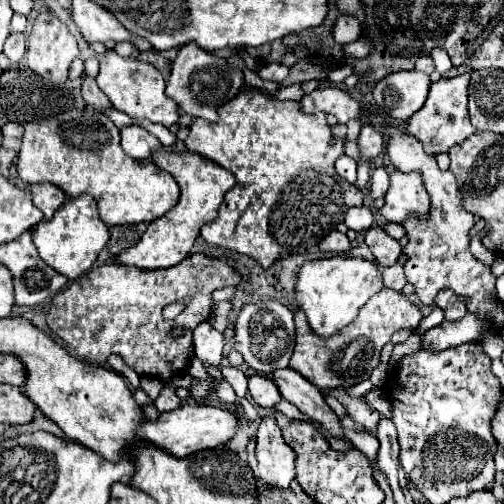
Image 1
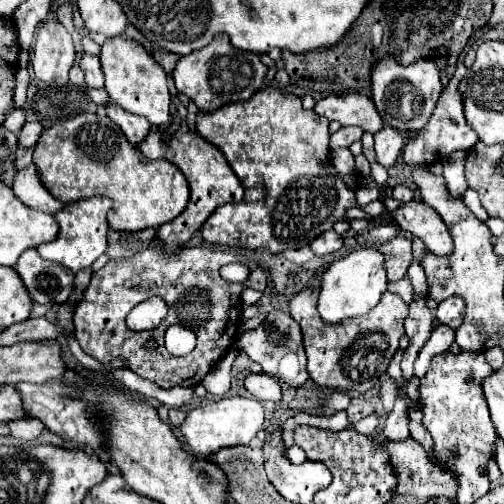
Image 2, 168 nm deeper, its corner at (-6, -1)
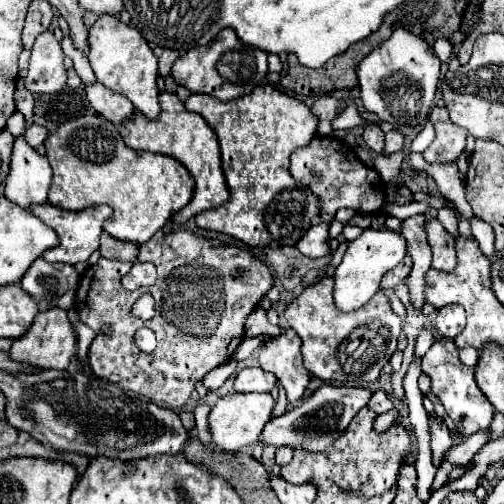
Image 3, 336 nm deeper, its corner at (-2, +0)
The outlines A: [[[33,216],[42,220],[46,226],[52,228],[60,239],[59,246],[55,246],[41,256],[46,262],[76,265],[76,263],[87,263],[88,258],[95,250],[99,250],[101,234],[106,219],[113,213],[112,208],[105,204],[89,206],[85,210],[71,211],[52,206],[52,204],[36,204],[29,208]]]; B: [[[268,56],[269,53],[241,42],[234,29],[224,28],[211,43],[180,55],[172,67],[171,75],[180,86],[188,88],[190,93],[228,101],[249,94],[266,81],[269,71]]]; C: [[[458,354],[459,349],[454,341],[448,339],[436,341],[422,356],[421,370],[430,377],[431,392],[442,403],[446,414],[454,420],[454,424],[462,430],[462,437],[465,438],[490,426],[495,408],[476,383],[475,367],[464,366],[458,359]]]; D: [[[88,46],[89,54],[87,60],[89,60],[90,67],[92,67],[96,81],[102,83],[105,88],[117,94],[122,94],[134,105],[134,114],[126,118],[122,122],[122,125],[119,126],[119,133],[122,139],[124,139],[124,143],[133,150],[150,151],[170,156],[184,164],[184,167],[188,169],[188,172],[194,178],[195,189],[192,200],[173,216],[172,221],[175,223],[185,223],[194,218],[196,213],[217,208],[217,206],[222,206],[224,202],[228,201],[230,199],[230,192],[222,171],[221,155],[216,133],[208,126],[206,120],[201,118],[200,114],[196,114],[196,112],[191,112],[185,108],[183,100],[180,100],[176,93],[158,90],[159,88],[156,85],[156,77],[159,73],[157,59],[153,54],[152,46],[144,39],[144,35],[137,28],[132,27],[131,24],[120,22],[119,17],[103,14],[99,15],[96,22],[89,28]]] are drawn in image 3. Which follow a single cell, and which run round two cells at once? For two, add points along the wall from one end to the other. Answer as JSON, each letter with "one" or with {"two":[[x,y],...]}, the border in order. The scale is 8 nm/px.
{"A":"one","B":"one","C":"one","D":{"two":[[159,91],[160,111],[156,119],[150,119],[140,111],[135,111]]}}

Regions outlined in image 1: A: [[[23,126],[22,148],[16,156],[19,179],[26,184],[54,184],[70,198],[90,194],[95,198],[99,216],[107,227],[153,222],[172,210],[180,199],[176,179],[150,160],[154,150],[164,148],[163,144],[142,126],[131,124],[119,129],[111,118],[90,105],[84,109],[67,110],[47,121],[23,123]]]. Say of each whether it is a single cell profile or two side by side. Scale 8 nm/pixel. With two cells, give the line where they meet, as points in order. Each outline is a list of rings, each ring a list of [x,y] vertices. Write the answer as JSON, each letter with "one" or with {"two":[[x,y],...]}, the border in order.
{"A":{"two":[[119,129],[121,147],[131,157],[140,160],[149,159]]}}

